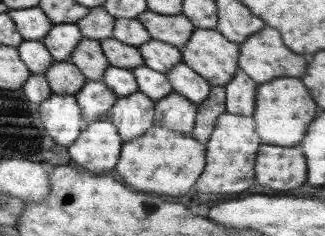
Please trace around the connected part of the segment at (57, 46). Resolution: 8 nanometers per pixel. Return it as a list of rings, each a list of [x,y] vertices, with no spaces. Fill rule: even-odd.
[[[76,23],[53,24],[48,36],[42,38],[42,43],[49,50],[54,62],[69,61],[75,45],[82,39],[80,28]]]

